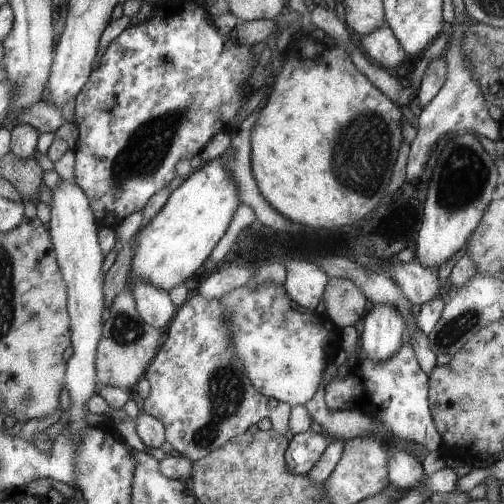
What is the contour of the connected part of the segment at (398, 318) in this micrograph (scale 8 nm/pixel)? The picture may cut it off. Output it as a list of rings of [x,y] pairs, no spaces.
[[[374,303],[363,319],[362,351],[374,362],[393,357],[402,344],[405,316],[392,303]]]

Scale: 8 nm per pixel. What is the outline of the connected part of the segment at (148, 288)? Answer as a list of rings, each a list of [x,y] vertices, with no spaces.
[[[143,282],[135,283],[132,292],[142,320],[165,331],[176,312],[168,293]]]

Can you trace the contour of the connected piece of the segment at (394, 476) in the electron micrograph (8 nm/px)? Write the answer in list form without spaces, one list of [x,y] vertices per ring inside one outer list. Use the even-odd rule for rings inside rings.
[[[390,450],[389,480],[400,490],[412,490],[420,486],[423,463],[406,451]]]

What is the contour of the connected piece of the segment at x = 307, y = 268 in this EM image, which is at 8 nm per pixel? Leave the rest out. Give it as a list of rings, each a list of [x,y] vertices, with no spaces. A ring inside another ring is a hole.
[[[290,259],[284,264],[287,270],[286,281],[283,284],[294,302],[314,312],[320,304],[324,288],[328,285],[328,276],[318,264],[310,261]]]

